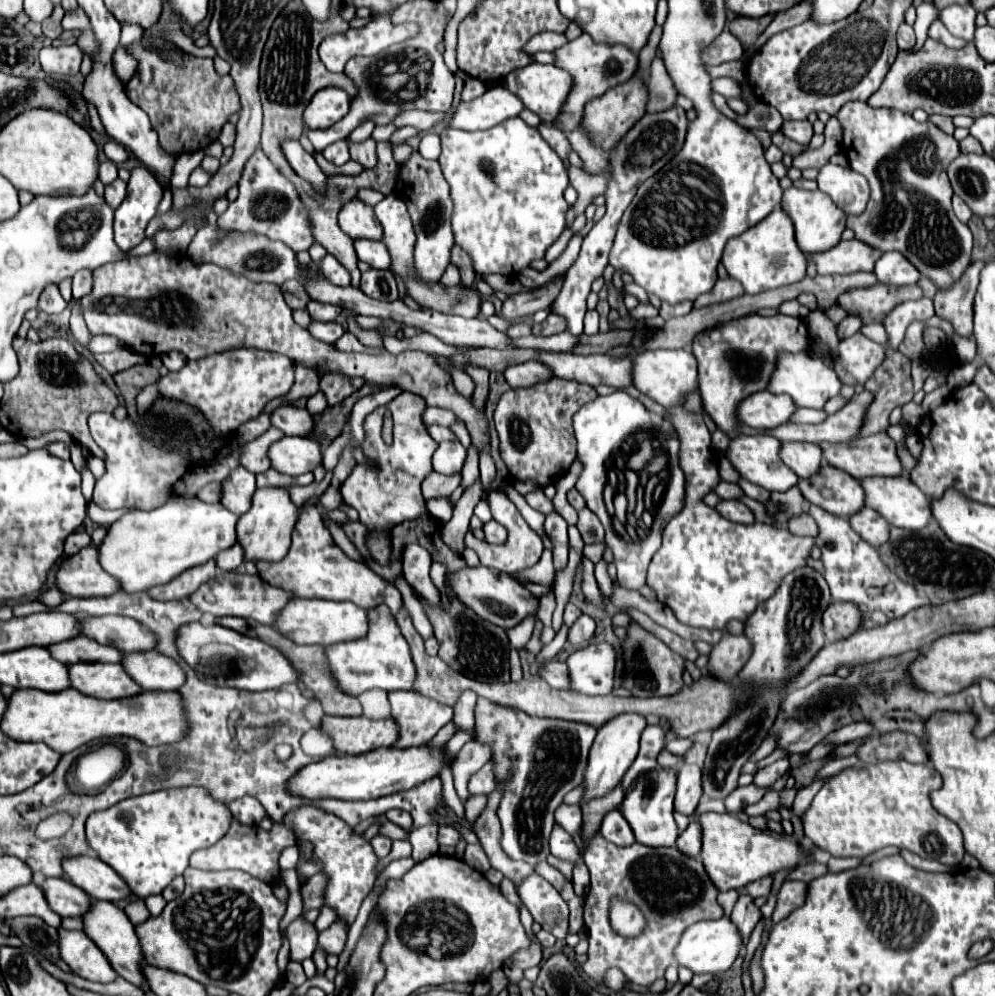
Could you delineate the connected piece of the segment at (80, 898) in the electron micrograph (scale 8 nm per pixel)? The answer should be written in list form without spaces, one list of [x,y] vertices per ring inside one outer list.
[[[45,878],[45,882],[41,884],[41,890],[51,910],[57,912],[61,918],[67,918],[67,916],[81,918],[91,906],[91,898],[87,898],[83,890],[79,890],[75,884],[67,882],[65,878]]]

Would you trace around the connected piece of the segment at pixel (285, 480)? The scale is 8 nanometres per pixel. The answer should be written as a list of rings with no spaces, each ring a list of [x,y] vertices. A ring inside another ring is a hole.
[[[269,468],[269,470],[263,472],[263,474],[257,474],[257,486],[259,486],[259,488],[265,488],[265,486],[281,486],[281,488],[289,488],[291,482],[293,482],[291,476],[281,474],[281,472],[273,470],[273,468]]]

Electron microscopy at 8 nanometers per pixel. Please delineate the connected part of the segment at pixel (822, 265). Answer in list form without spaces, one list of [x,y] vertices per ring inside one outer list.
[[[853,238],[843,240],[835,248],[821,254],[807,254],[817,264],[819,274],[851,274],[851,272],[873,272],[875,262],[881,258],[881,250]]]

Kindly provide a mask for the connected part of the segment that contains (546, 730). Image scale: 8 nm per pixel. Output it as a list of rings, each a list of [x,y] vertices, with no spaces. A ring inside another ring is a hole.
[[[477,698],[475,740],[491,746],[495,782],[503,788],[497,816],[501,820],[501,846],[507,856],[537,864],[549,856],[553,812],[563,796],[583,782],[589,748],[597,728],[583,722],[529,716],[515,708],[503,708],[487,698]]]

